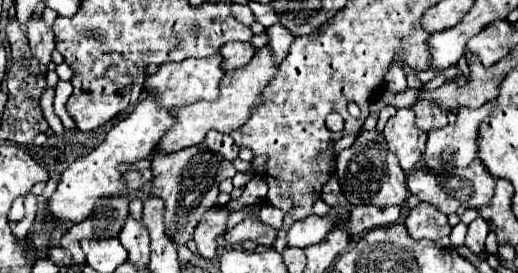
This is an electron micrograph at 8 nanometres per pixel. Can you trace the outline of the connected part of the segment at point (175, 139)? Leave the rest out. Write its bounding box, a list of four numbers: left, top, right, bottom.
[159,46,279,152]

